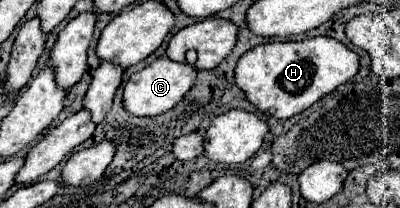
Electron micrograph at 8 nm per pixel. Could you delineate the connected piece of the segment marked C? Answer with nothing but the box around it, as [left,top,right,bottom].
[122,52,198,116]

